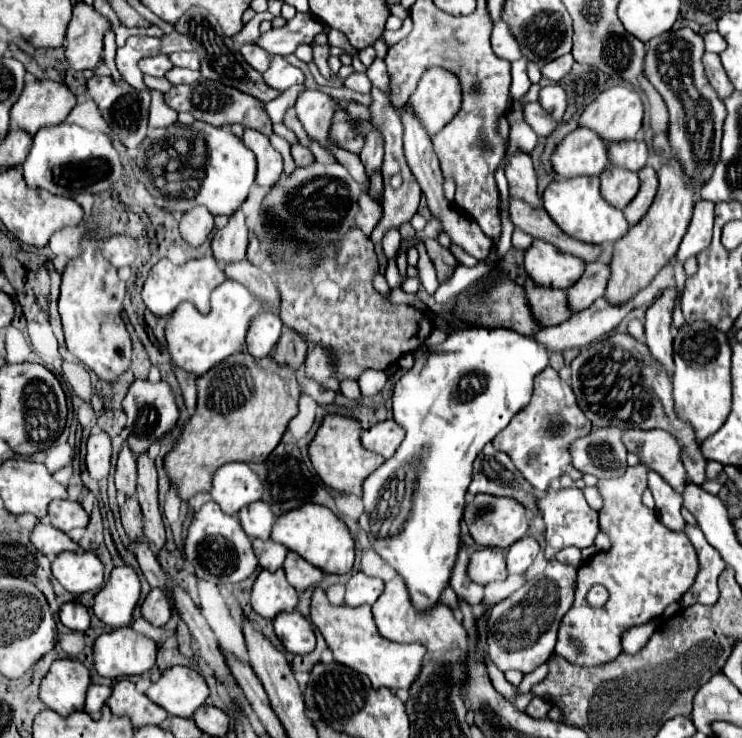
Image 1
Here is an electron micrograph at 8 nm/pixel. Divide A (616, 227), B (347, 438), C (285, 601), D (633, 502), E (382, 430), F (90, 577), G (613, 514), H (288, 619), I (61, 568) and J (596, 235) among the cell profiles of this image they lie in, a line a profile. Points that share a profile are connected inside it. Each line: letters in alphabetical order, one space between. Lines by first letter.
A J
B
C
D G
E
F I
H

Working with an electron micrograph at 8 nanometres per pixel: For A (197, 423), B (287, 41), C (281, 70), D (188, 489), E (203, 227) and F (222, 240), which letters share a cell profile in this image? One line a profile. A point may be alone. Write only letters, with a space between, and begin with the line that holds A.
A D
B
C
E
F

